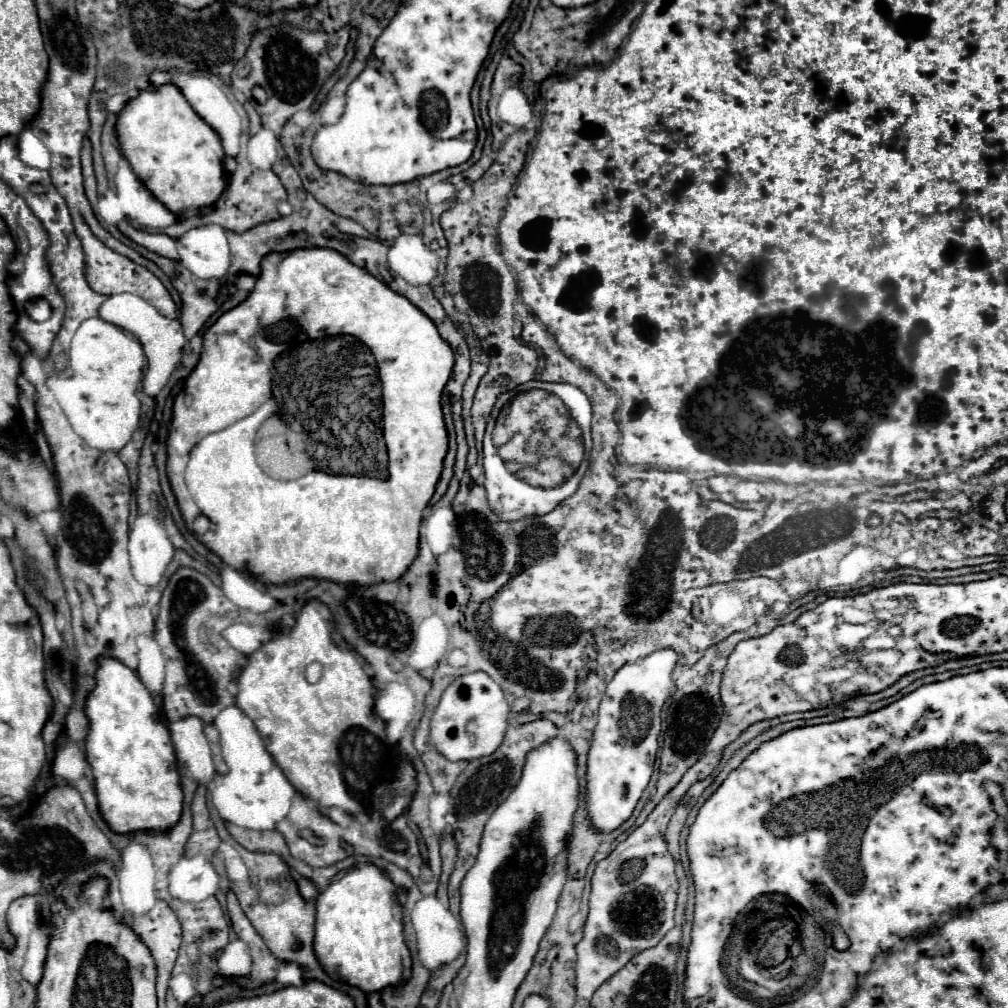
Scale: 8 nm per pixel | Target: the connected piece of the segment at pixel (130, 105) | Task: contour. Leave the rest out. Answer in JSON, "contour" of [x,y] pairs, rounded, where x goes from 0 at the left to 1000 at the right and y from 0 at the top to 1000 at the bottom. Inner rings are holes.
{"contour":[[[161,83],[157,87],[141,89],[135,97],[129,97],[123,107],[117,111],[115,133],[119,141],[119,149],[135,175],[147,185],[147,188],[173,212],[181,208],[198,208],[210,204],[218,196],[224,187],[222,177],[222,149],[216,133],[190,109],[181,91],[171,83]]]}

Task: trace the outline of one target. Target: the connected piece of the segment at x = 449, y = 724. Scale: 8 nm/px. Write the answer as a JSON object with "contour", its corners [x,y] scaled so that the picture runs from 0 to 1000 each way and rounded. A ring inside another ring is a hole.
{"contour":[[[482,667],[460,669],[452,673],[438,688],[427,718],[427,736],[444,754],[472,754],[486,750],[500,732],[506,700],[496,685],[496,679]]]}

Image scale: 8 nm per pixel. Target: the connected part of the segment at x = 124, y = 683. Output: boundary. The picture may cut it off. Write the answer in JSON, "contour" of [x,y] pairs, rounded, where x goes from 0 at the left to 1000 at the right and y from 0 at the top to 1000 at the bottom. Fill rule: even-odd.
{"contour":[[[99,651],[95,681],[85,692],[87,728],[83,734],[97,800],[113,825],[163,823],[179,812],[181,778],[167,726],[167,714],[139,671],[115,653]]]}

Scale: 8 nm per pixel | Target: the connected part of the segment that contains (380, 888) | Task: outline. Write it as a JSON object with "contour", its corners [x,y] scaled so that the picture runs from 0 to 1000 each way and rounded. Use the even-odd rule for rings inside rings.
{"contour":[[[351,857],[335,865],[315,887],[312,944],[325,966],[339,968],[361,984],[395,978],[407,970],[409,952],[401,937],[399,899],[393,893],[393,879],[375,859]]]}

